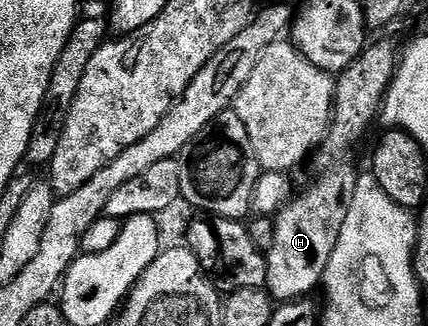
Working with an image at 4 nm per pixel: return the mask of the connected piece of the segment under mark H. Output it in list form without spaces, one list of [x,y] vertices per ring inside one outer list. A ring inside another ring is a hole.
[[[383,41],[380,45],[368,44],[363,54],[352,63],[348,69],[338,74],[335,81],[335,107],[331,128],[327,138],[314,154],[315,169],[319,178],[311,185],[308,193],[292,196],[291,200],[279,210],[274,218],[276,238],[273,239],[271,249],[266,250],[267,283],[266,290],[276,302],[286,303],[298,301],[312,296],[311,292],[323,284],[323,276],[329,267],[329,259],[333,259],[333,251],[337,247],[337,239],[341,235],[341,227],[345,223],[345,215],[349,215],[349,207],[353,203],[353,191],[357,191],[357,183],[361,170],[355,166],[355,148],[363,141],[363,136],[371,129],[371,124],[380,116],[383,101],[391,90],[391,80],[395,78],[397,68],[397,53],[389,42]]]

